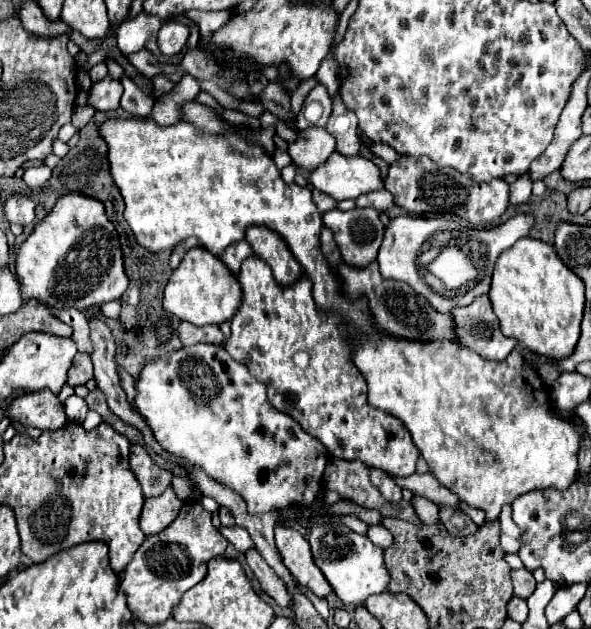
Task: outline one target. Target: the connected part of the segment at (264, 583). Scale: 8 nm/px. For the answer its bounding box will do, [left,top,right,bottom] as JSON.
[246,550,292,608]

